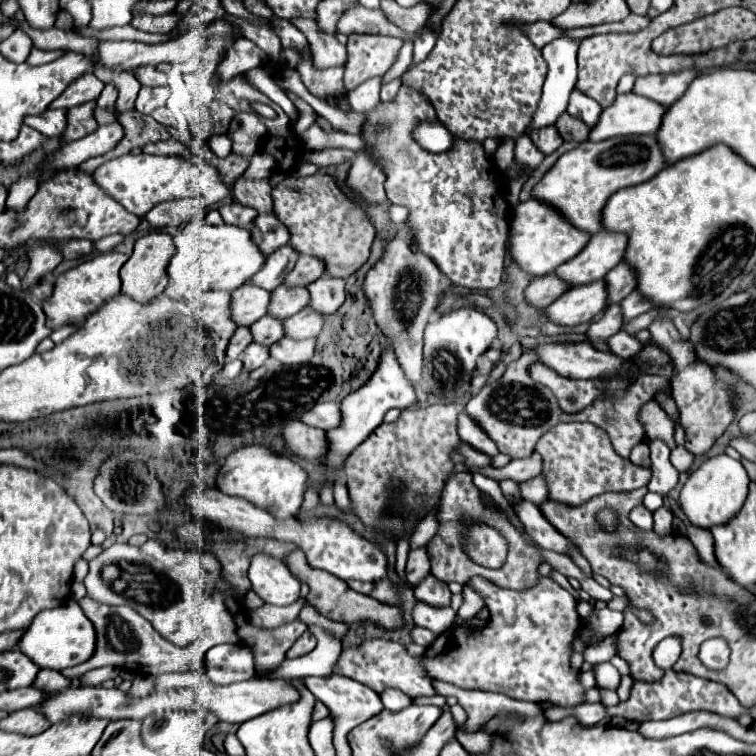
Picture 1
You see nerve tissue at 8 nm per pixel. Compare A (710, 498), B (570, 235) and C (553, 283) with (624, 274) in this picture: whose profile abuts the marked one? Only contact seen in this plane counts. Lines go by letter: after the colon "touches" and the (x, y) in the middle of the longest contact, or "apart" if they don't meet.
A: apart
B: apart
C: apart

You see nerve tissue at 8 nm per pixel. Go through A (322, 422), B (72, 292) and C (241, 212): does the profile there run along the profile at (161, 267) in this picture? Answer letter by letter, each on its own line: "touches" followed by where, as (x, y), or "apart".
A: apart
B: touches (120, 271)
C: apart

